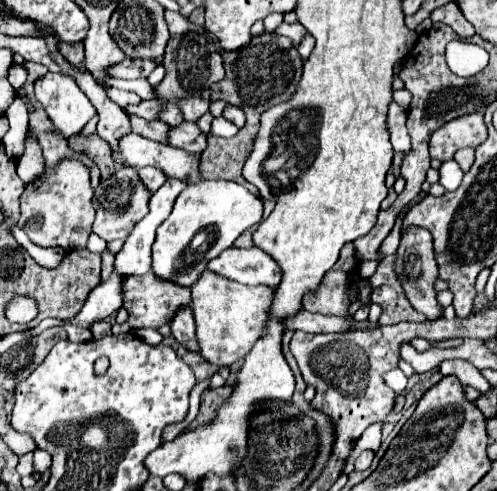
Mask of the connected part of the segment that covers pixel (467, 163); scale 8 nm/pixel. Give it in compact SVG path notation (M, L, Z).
M464 148L464 150L460 150L460 152L454 156L454 160L460 164L462 172L468 172L470 166L472 166L472 162L474 162L474 150L472 150L472 148Z

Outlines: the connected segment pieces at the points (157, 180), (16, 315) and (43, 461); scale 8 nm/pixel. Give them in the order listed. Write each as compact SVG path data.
M144 166L144 168L138 168L138 172L140 172L140 180L144 180L144 186L148 190L152 190L152 192L156 192L166 182L166 178L168 178L156 166Z
M16 296L6 308L6 316L8 316L10 322L26 324L32 318L36 318L36 314L38 314L36 302L32 298L26 298L26 296Z
M34 450L34 468L38 474L44 474L50 468L50 454L44 450Z

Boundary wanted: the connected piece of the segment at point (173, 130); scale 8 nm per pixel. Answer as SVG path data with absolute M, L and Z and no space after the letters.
M182 122L178 126L170 126L168 130L168 144L182 148L186 152L202 152L206 148L206 134L198 130L194 122Z

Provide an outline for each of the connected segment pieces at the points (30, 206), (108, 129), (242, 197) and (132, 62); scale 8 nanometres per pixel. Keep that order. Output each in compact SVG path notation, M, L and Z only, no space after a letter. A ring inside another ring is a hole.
M62 160L54 170L46 170L34 182L26 184L20 196L20 220L18 226L38 246L60 246L64 250L82 250L94 222L90 174L78 160Z
M44 32L42 38L46 40L50 58L62 68L62 74L74 78L76 84L80 86L80 90L82 90L82 92L88 96L88 100L94 104L94 108L96 108L96 112L98 112L98 130L96 130L96 134L98 134L100 138L104 138L110 146L114 146L114 154L116 154L118 138L130 132L128 114L126 114L118 104L114 104L112 100L108 100L104 88L102 88L100 84L96 84L96 80L92 80L92 74L90 74L88 70L78 70L76 66L68 64L68 60L64 60L64 56L60 56L56 36Z
M200 180L188 184L176 198L172 214L160 224L152 246L152 272L180 286L192 286L206 270L208 260L230 248L234 240L250 226L262 220L262 200L232 180ZM204 232L206 240L192 248L192 238Z
M124 58L120 64L108 68L110 76L124 78L124 80L136 80L136 78L148 78L150 72L156 68L156 60L140 60L140 58Z

